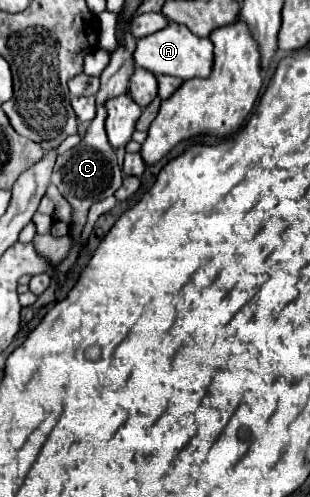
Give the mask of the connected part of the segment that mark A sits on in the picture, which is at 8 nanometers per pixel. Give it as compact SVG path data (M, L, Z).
M170 22L166 28L144 36L136 42L134 50L134 64L140 68L150 70L152 74L170 74L178 76L182 80L194 78L194 76L208 76L212 70L212 42L208 38L198 38L192 34L184 24Z

